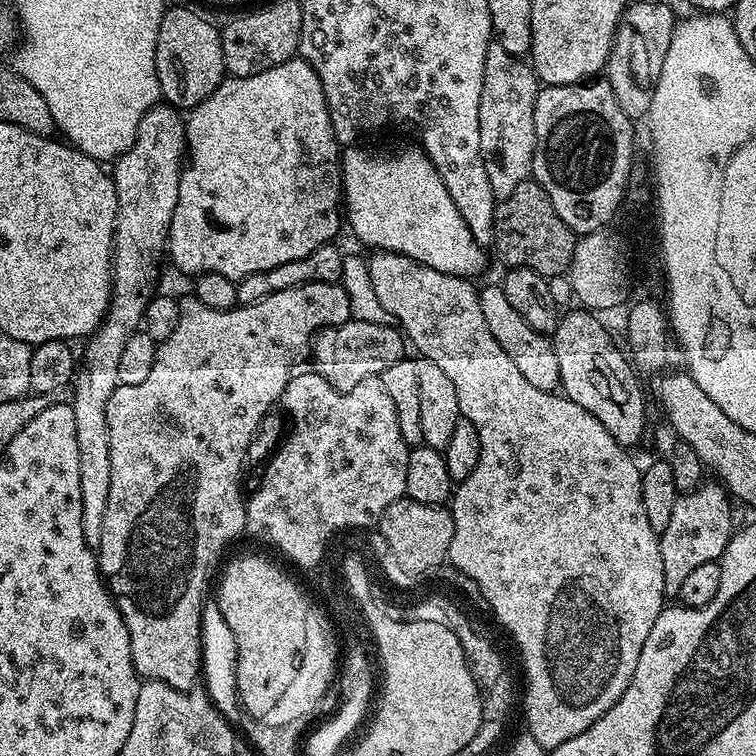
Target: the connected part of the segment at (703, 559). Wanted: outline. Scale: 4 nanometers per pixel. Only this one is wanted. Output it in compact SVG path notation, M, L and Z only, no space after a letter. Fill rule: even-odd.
M701 483L690 492L677 495L670 523L667 524L664 532L659 533L665 593L679 593L682 582L696 567L706 566L706 562L719 561L720 555L726 550L728 541L734 535L733 501L723 484L708 483Z

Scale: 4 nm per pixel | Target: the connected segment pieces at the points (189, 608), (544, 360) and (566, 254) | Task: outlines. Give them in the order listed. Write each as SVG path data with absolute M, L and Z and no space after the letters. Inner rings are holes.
M310 282L294 286L290 290L278 290L278 294L270 294L258 302L242 304L230 310L210 310L210 306L202 306L202 302L198 302L195 295L188 294L188 297L180 300L178 327L170 334L170 338L159 341L150 374L138 385L120 384L114 390L114 394L110 394L110 402L106 402L106 426L110 430L110 498L106 498L106 519L102 521L98 563L100 575L103 576L109 592L112 593L112 599L116 602L116 608L126 622L126 630L130 634L130 654L137 676L144 680L166 682L166 686L174 686L183 692L197 687L202 676L200 615L204 609L204 601L209 595L208 579L211 578L224 547L239 536L241 539L248 527L246 496L245 493L240 493L240 467L248 456L248 447L251 446L252 439L255 438L256 431L259 430L264 415L271 410L272 404L281 403L290 373L297 367L296 360L302 359L303 356L305 359L316 333L324 328L345 324L351 319L353 315L350 310L350 298L343 284L339 282Z
M499 283L481 287L479 293L482 314L486 318L486 326L490 326L490 334L494 334L494 342L498 342L498 346L502 346L506 354L510 354L514 366L518 366L518 371L526 377L526 382L531 382L537 390L556 392L560 388L560 375L558 374L558 354L554 354L551 339L526 326L522 314L518 314L518 310L510 306L510 301Z
M534 178L524 180L507 198L497 203L490 248L491 251L496 251L497 258L508 268L529 268L549 278L563 277L571 266L577 239L577 233L573 232L570 226L566 226L562 218L558 218L558 210L554 210L554 202L550 202L546 190Z

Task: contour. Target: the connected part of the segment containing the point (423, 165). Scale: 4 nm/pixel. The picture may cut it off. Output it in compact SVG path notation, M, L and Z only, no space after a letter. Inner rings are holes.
M348 146L343 149L340 158L340 175L342 177L342 204L346 209L346 224L352 227L352 232L364 244L369 244L369 249L381 252L396 252L400 256L410 258L422 266L430 266L434 270L442 270L442 274L451 276L462 276L465 278L475 277L475 272L480 272L484 268L485 249L470 234L470 226L466 226L466 218L458 214L458 206L454 206L454 198L450 198L450 190L446 190L446 182L438 174L434 162L426 155L423 148L413 146L413 148L400 148L397 152L371 152L368 148L361 146Z

